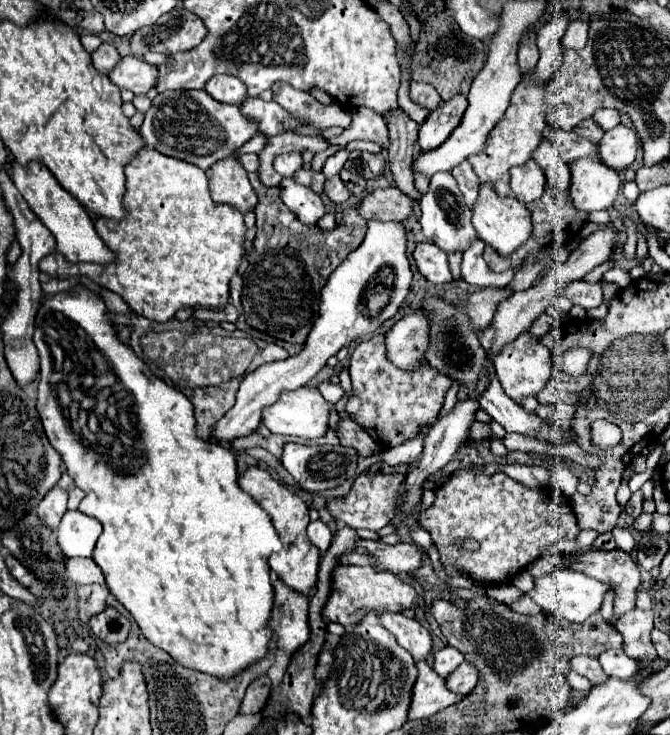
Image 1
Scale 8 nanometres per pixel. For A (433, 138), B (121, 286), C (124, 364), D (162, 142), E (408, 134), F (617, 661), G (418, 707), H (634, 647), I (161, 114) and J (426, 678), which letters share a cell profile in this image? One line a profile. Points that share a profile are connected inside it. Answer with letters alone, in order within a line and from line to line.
A
B
C
D I
E
F
G J
H

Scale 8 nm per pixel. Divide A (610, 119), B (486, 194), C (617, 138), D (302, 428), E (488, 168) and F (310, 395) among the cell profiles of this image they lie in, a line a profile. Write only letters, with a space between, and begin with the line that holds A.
A
B
C
D F
E

